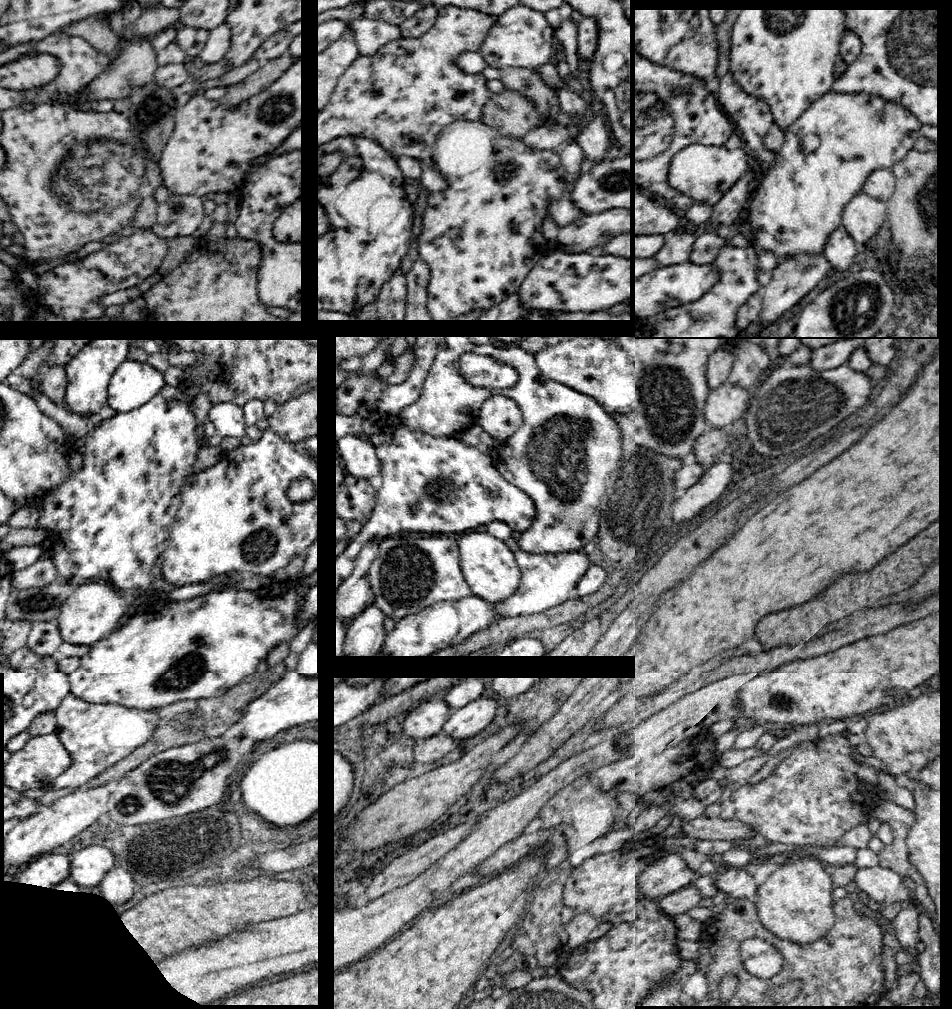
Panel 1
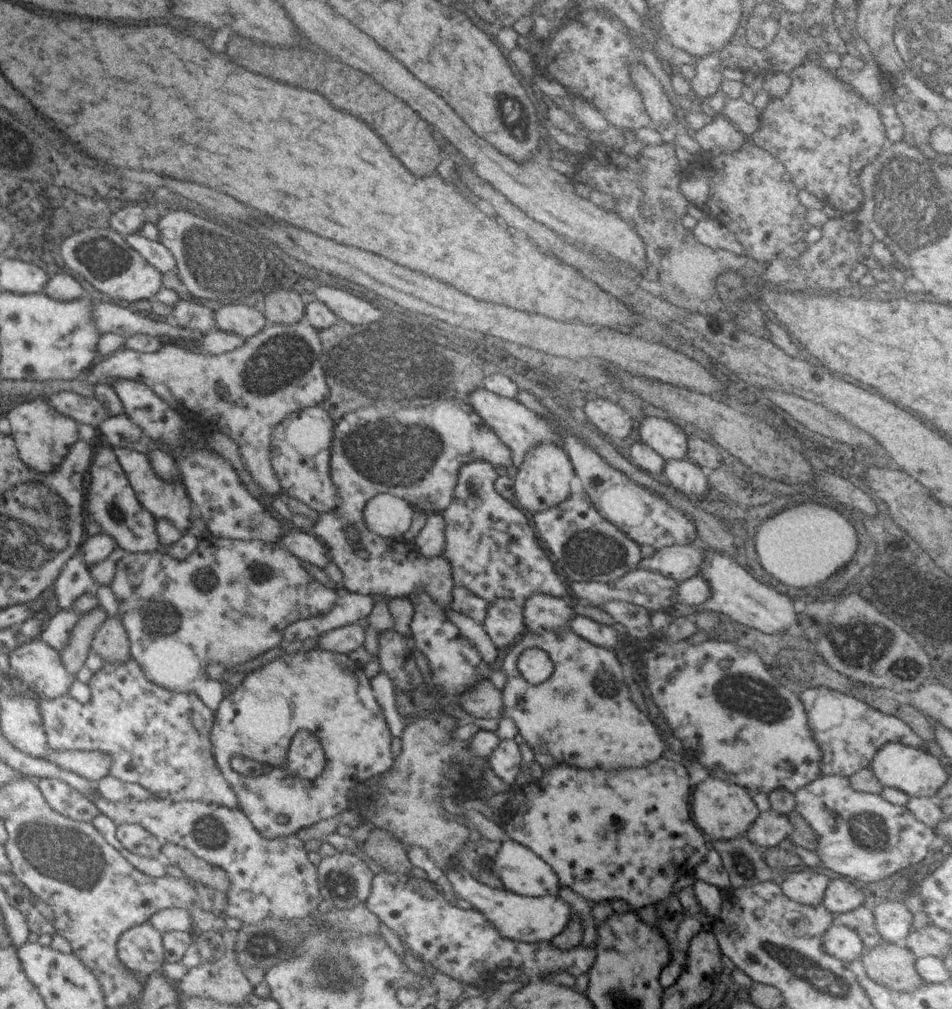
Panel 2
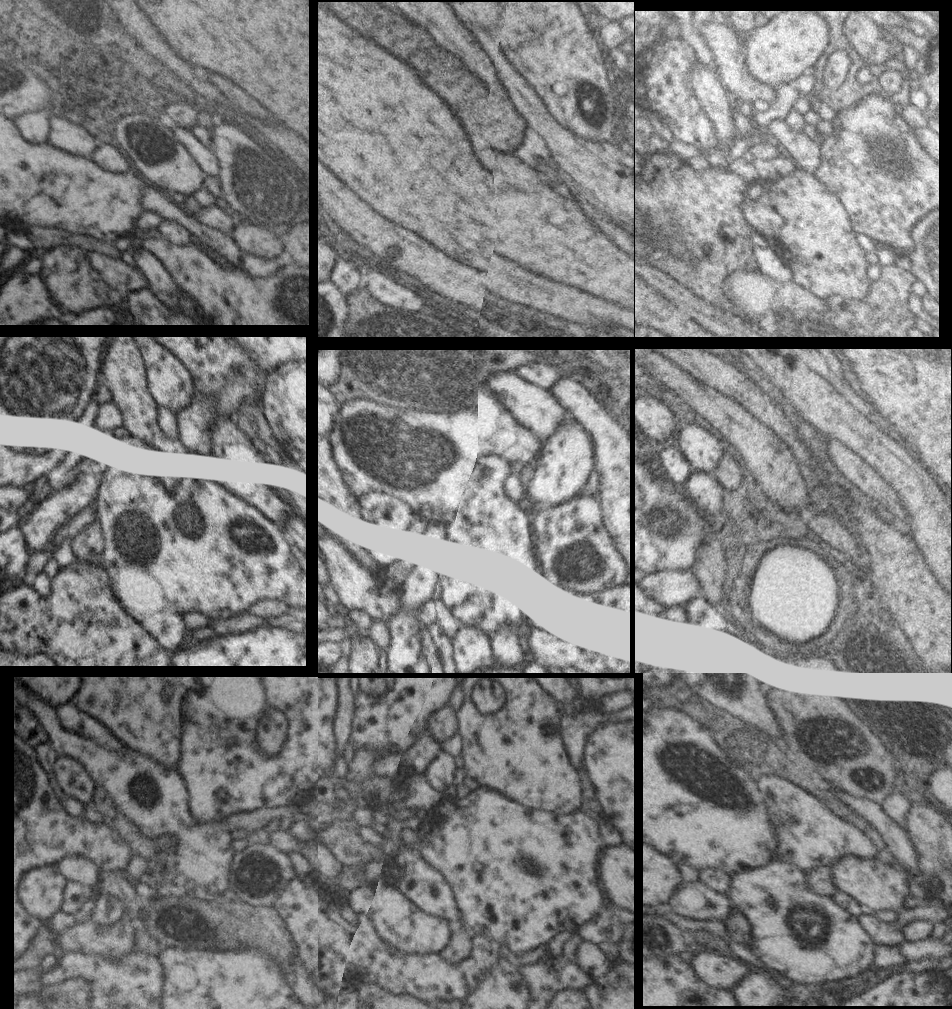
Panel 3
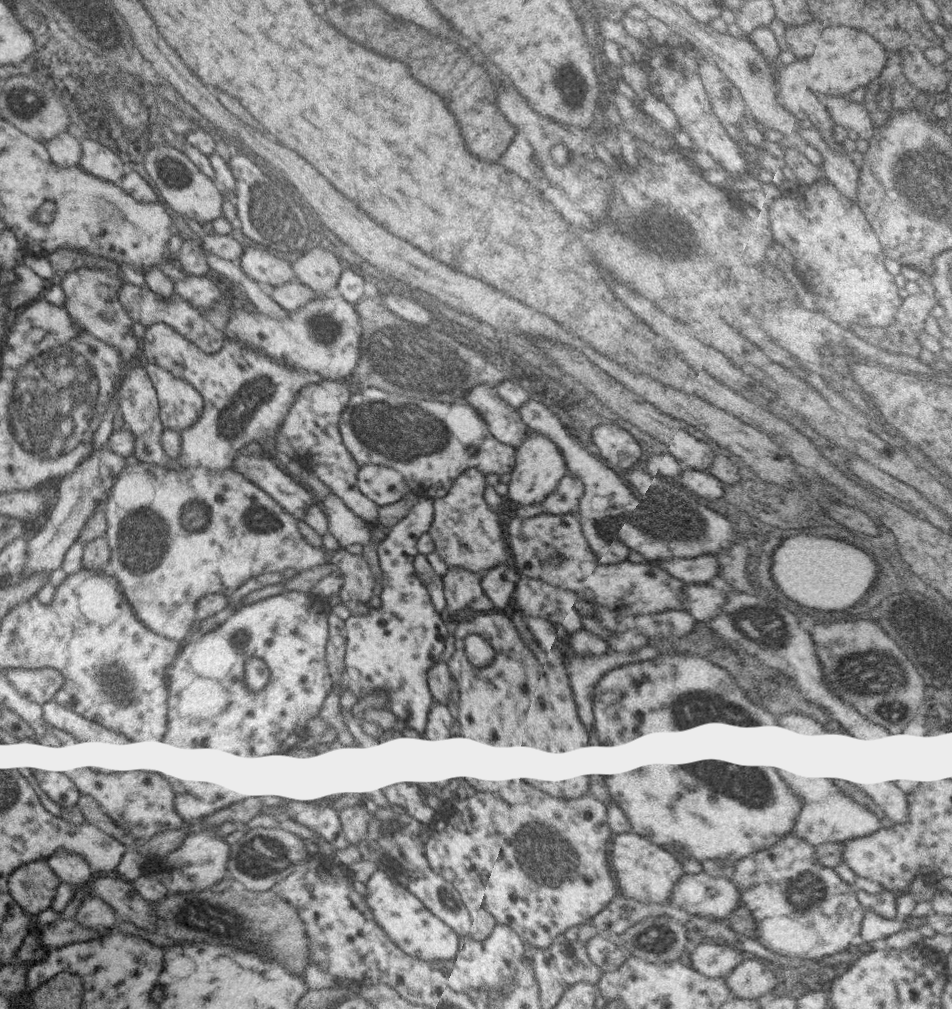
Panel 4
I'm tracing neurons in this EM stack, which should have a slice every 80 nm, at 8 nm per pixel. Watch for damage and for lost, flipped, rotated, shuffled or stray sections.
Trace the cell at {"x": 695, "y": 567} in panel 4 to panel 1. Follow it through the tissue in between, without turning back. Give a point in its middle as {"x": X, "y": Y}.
{"x": 364, "y": 638}

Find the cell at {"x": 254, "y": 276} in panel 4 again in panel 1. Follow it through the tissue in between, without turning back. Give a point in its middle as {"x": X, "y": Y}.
{"x": 723, "y": 405}

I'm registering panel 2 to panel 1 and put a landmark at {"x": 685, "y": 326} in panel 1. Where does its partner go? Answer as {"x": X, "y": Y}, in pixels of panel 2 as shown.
{"x": 185, "y": 389}

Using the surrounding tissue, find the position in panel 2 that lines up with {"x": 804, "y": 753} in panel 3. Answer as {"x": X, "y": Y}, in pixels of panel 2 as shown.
{"x": 847, "y": 660}

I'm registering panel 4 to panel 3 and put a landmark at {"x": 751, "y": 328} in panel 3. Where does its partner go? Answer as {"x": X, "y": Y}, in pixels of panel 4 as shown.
{"x": 756, "y": 346}

